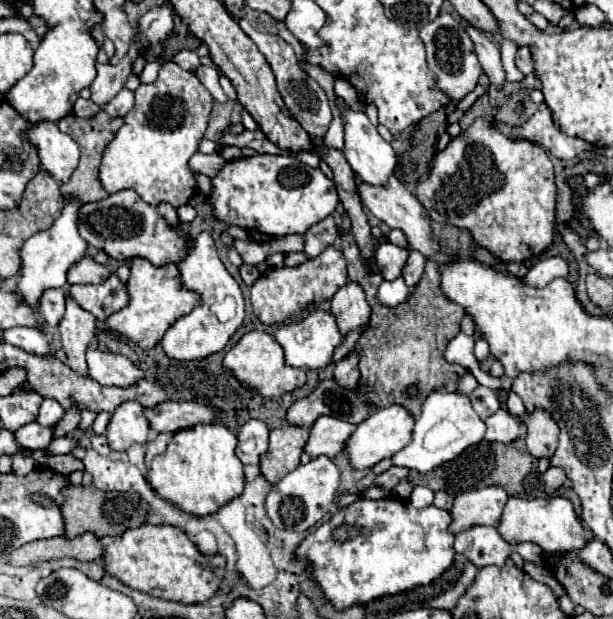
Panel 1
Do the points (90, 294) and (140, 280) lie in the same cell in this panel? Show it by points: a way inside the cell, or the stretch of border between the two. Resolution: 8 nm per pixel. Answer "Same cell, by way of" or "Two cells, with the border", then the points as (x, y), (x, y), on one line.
Two cells, with the border (105, 322), (111, 315), (113, 315), (113, 313), (121, 311), (123, 307), (126, 307), (129, 304), (130, 295), (129, 290), (127, 289), (127, 282)

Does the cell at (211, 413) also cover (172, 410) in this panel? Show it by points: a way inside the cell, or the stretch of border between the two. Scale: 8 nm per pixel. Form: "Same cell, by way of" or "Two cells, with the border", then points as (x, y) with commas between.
Same cell, by way of (182, 416)

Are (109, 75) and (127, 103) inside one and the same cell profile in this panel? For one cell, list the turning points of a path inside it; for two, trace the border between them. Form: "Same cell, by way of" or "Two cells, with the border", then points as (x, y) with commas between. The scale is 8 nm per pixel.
Two cells, with the border (103, 106), (125, 87)

